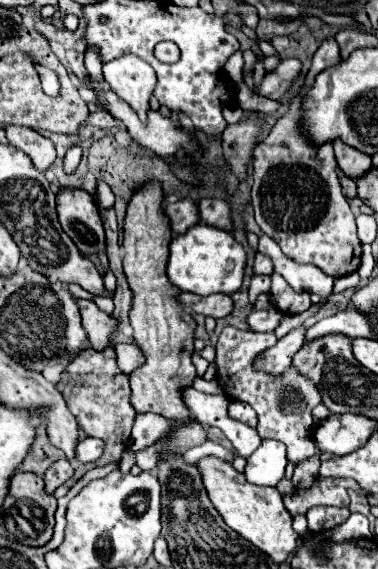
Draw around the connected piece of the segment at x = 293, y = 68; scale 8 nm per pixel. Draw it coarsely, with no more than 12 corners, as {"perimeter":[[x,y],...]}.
{"perimeter":[[282,60],[266,72],[258,94],[274,100],[286,96],[300,78],[302,64]]}

